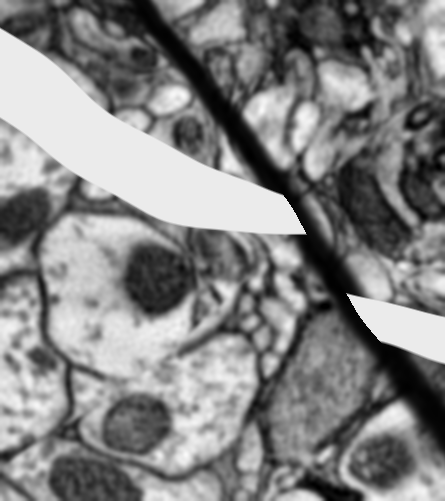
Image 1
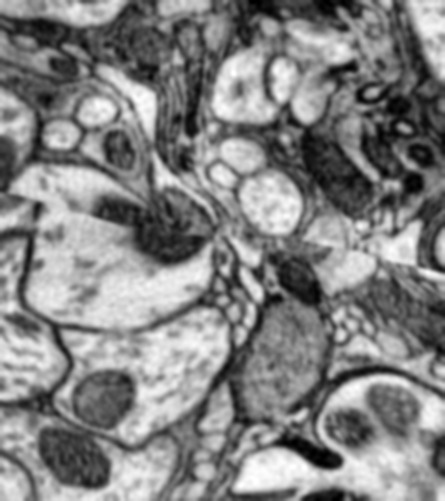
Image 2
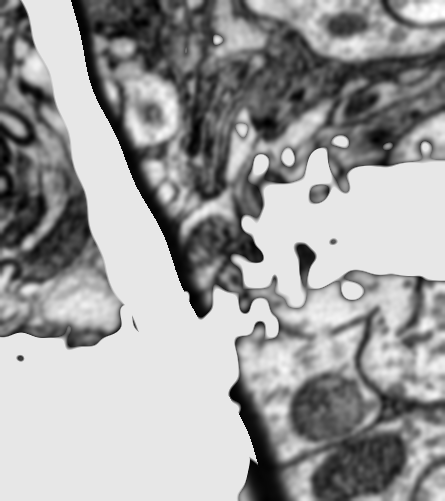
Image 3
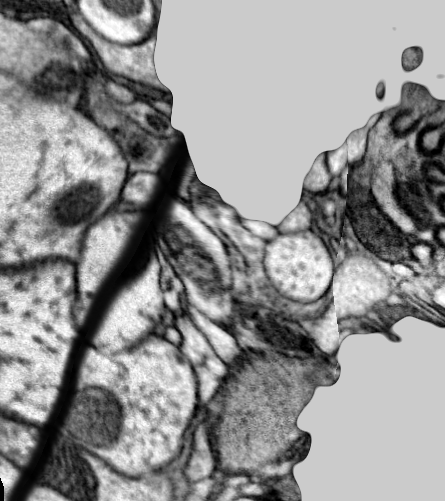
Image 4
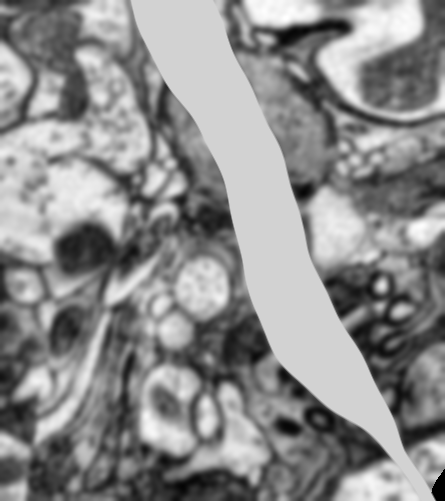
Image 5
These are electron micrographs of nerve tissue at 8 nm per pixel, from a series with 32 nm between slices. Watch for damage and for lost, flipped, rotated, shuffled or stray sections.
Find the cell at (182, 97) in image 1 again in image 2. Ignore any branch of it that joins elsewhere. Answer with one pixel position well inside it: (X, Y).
(99, 110)

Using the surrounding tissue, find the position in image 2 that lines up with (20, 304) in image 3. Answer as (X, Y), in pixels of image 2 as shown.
(366, 242)

